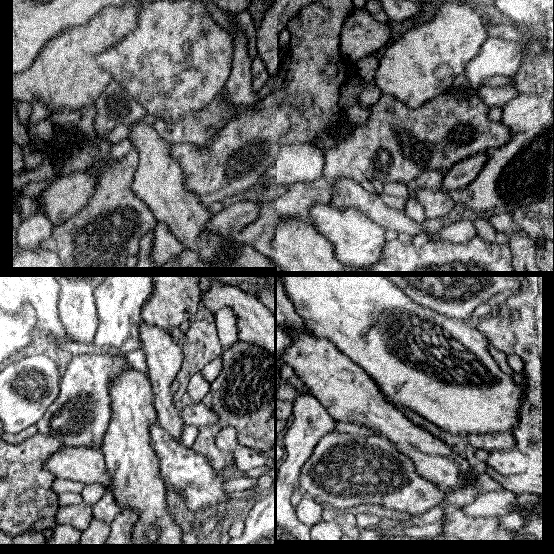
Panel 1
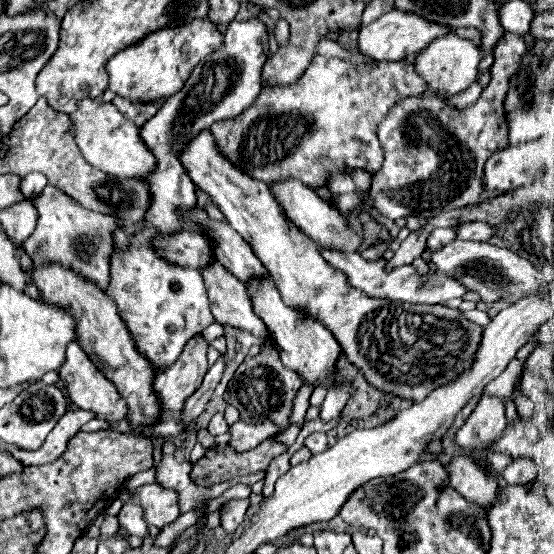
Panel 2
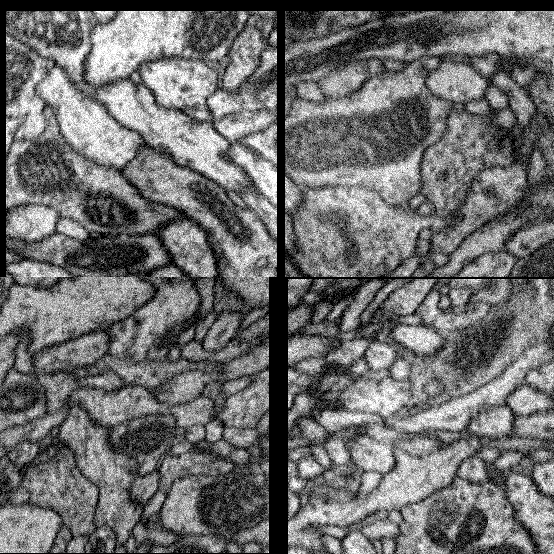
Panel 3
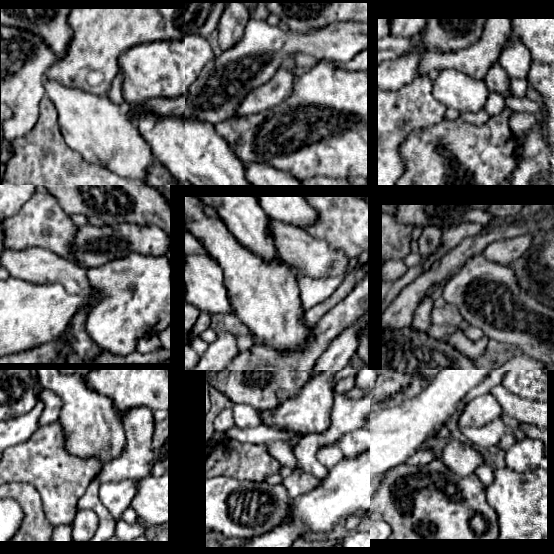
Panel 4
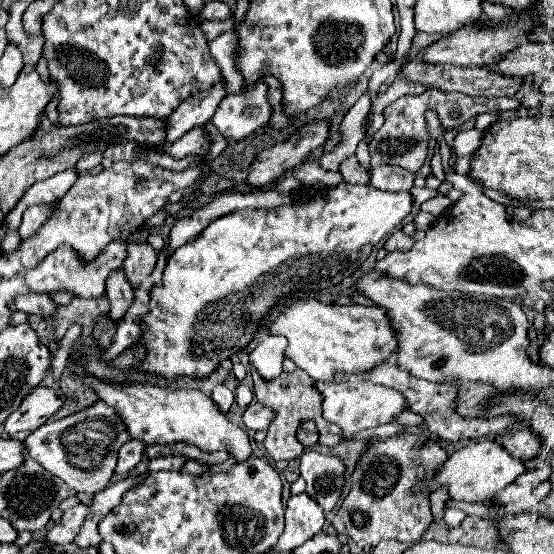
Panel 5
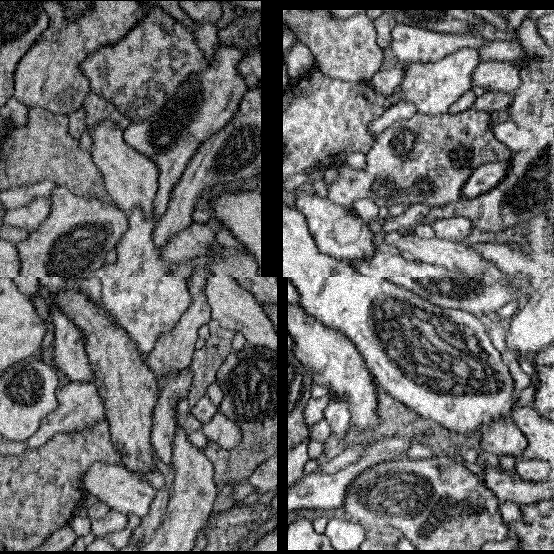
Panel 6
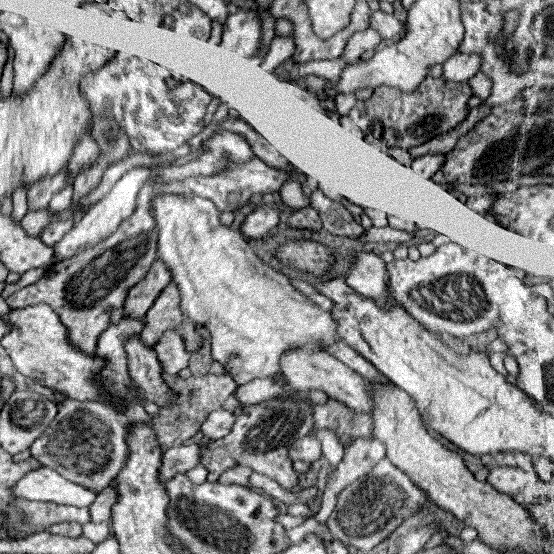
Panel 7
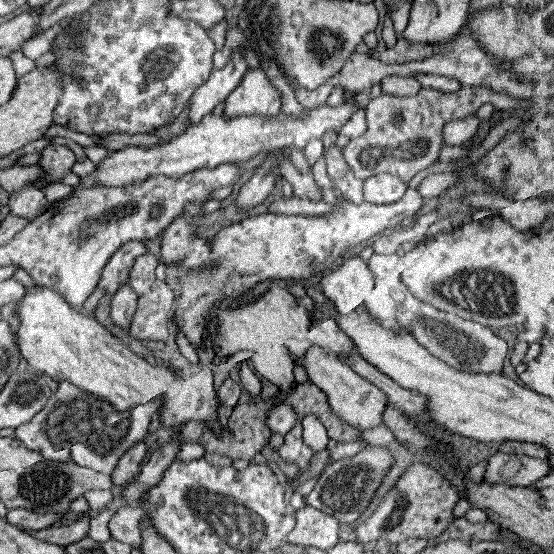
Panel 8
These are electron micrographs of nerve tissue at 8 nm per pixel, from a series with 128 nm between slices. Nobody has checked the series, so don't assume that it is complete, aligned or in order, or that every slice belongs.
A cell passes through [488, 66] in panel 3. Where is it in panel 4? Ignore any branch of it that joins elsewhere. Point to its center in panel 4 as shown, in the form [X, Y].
[474, 61]

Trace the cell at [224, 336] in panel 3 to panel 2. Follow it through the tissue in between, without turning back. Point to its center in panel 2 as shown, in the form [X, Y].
[194, 406]

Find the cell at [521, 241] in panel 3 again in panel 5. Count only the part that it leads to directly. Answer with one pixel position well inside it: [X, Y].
[389, 178]

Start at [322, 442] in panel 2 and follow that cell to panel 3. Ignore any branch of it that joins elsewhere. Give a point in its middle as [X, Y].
[370, 456]

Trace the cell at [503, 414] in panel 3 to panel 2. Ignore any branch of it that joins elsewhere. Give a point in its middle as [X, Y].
[488, 421]

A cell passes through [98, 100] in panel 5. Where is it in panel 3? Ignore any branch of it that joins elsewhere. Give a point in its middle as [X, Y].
[179, 85]

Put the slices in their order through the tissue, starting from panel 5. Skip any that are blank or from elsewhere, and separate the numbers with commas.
5, 8, 7, 1, 6, 2, 4, 3

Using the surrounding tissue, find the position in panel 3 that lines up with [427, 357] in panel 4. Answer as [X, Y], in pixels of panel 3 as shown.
[427, 336]

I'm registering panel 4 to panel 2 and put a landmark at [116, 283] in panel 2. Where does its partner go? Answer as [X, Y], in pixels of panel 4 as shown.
[98, 273]

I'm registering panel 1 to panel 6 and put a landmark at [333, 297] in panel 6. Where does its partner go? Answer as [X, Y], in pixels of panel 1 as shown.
[312, 289]

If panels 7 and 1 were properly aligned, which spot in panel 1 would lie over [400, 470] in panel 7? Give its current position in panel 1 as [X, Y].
[370, 435]

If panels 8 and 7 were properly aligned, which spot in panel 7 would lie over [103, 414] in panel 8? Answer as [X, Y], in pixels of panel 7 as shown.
[115, 433]

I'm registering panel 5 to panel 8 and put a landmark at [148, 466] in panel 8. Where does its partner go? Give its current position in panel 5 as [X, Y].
[140, 475]

